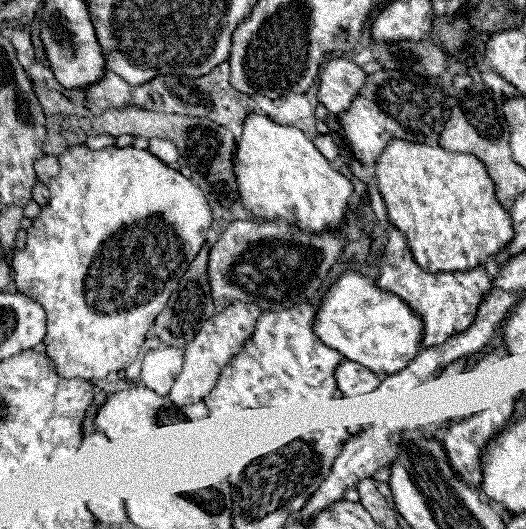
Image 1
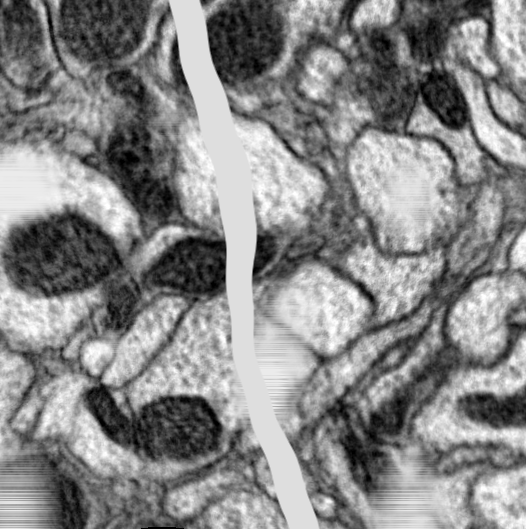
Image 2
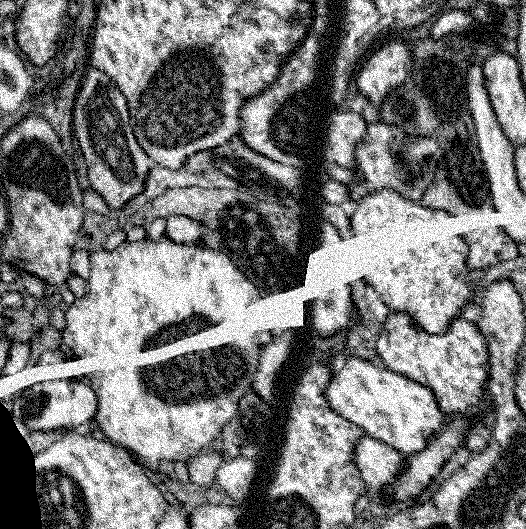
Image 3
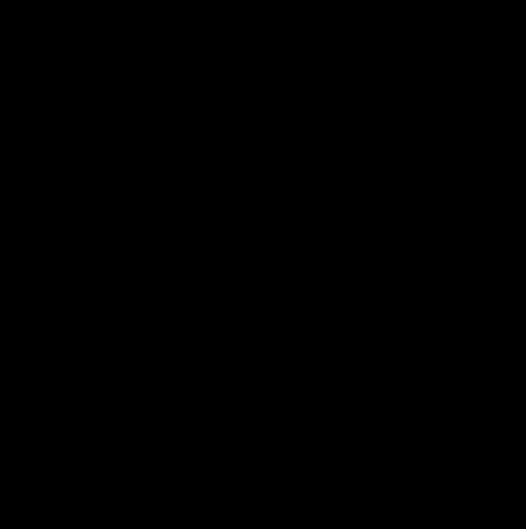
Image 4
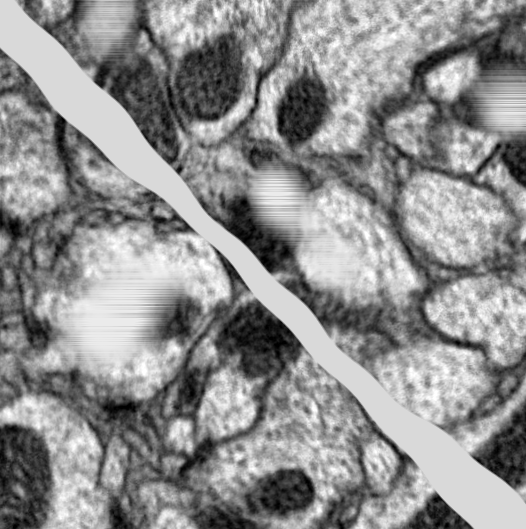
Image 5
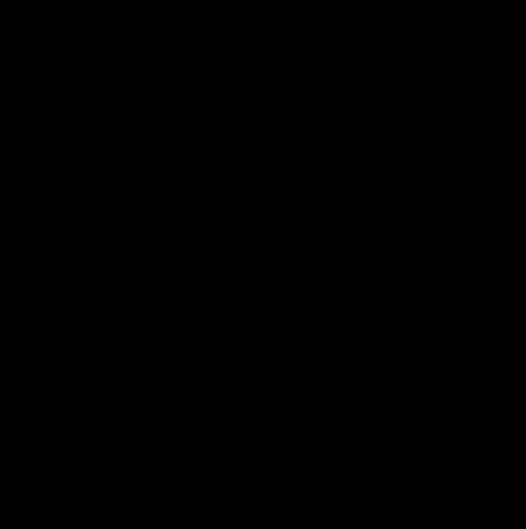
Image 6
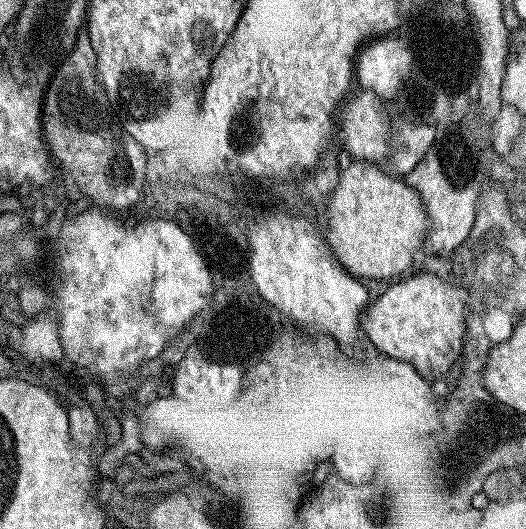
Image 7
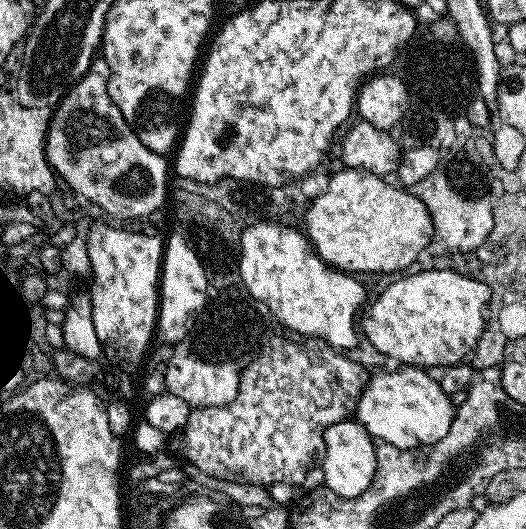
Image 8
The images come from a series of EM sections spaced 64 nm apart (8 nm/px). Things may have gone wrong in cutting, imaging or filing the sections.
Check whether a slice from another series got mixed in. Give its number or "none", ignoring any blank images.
none

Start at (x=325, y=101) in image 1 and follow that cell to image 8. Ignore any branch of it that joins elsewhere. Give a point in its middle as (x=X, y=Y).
(x=365, y=148)

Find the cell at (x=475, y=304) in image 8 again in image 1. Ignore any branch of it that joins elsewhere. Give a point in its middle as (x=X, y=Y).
(x=449, y=303)

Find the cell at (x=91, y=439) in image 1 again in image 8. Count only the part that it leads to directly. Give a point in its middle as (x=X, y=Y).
(x=120, y=419)

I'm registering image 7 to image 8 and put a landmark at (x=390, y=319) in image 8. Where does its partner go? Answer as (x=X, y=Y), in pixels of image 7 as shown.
(x=389, y=321)

